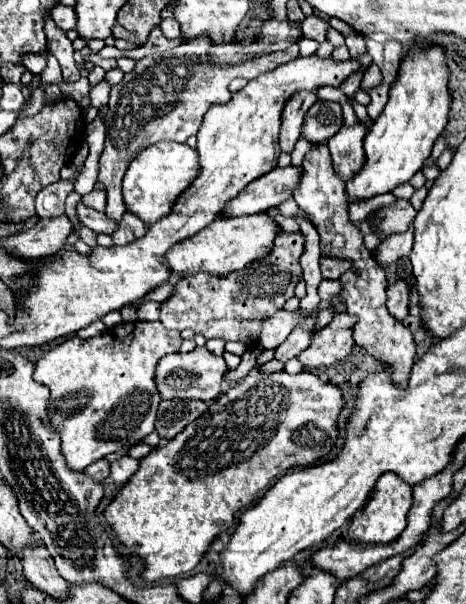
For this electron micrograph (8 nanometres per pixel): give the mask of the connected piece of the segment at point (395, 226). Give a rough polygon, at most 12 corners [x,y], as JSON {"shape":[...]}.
{"shape":[[408,200],[382,208],[380,228],[388,234],[404,232],[416,216]]}

